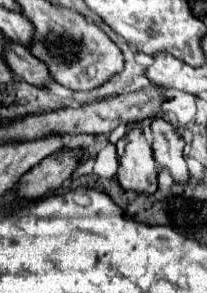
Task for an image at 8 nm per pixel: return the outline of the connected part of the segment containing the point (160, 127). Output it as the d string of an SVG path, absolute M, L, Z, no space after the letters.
M155 118L151 122L151 134L155 138L153 156L157 166L167 168L177 184L187 184L189 172L183 158L183 140L175 134L175 128L165 120Z

